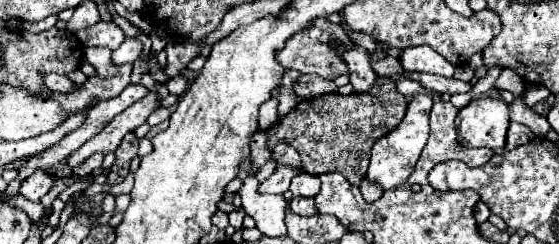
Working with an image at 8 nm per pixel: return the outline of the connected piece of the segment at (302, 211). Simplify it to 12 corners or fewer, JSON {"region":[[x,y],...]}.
{"region":[[293,197],[289,209],[297,215],[315,215],[315,199]]}

